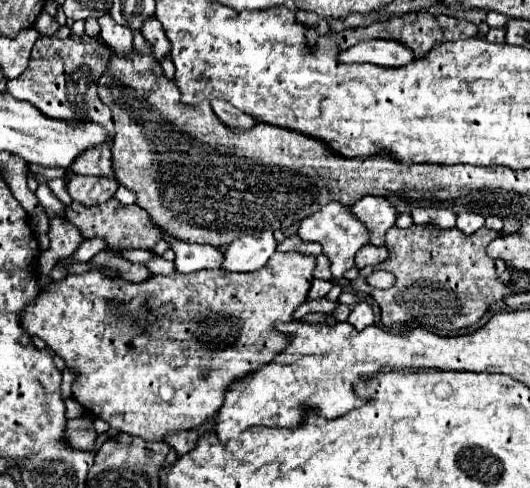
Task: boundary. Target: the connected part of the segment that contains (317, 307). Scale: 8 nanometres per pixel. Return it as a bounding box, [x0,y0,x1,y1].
[295,297,339,319]

